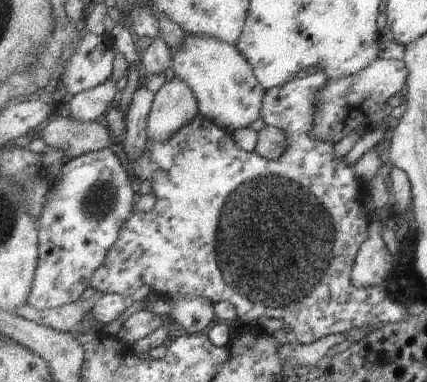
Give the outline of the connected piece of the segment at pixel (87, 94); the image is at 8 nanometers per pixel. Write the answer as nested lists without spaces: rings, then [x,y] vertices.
[[[111,77],[106,83],[98,84],[75,96],[68,98],[69,115],[78,121],[91,122],[103,119],[114,106],[119,92],[115,89],[115,80]]]

